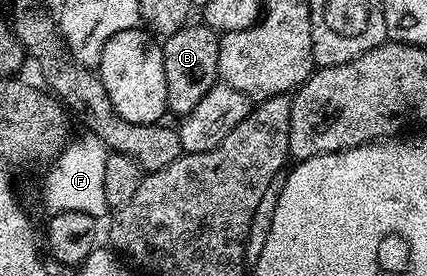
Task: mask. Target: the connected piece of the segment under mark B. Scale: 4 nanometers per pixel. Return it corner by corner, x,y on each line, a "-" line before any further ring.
188,25
162,40
165,65
165,93
167,110
175,117
193,113
193,109
213,89
219,79
219,40
214,29
206,25

